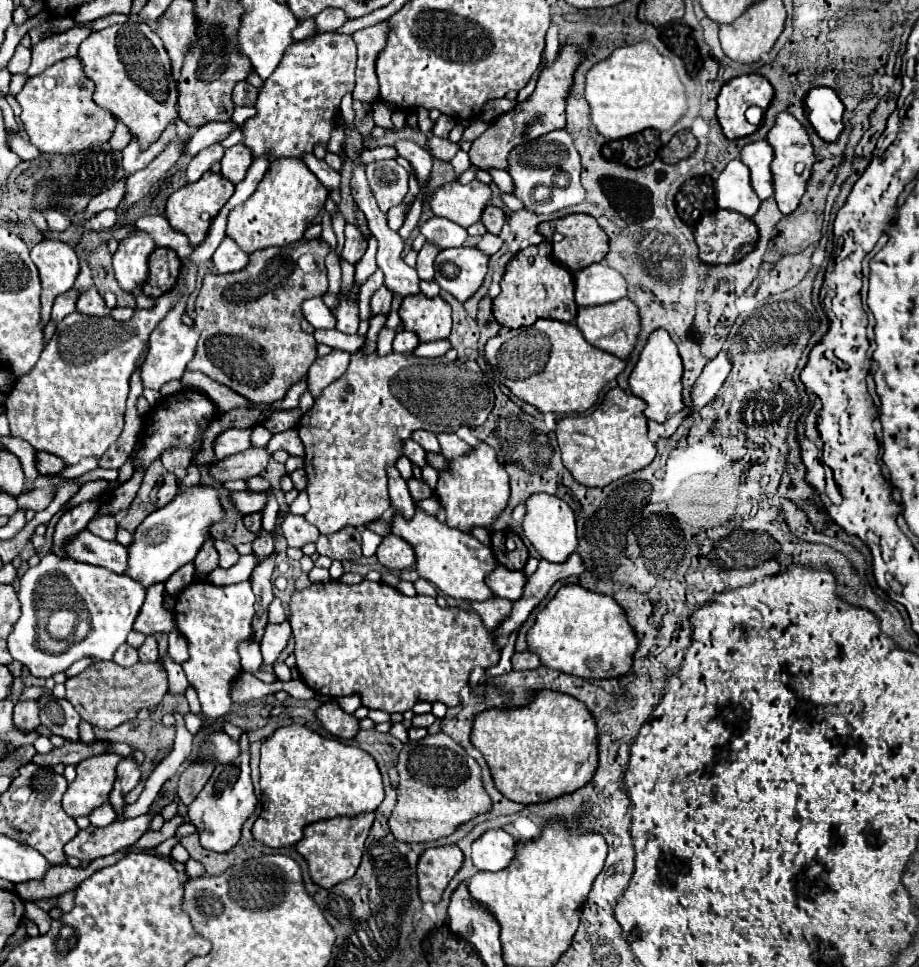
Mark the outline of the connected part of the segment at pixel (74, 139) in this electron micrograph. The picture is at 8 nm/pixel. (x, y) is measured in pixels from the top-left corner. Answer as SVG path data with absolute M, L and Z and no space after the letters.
M76 56L56 62L36 78L28 78L16 100L22 106L20 118L30 142L48 154L78 154L108 142L116 128L116 118L96 106L92 94L94 82L84 74L84 66Z

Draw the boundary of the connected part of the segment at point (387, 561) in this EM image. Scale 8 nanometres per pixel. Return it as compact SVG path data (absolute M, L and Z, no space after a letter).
M386 536L376 552L378 562L388 570L406 570L416 564L414 548L400 536Z

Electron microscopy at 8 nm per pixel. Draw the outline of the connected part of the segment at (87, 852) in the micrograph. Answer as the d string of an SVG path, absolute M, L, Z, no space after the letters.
M138 816L130 818L126 822L112 822L110 826L96 828L88 826L86 830L80 830L66 846L66 856L76 856L82 862L92 862L96 858L114 854L118 850L124 850L140 840L140 836L150 826L150 816Z

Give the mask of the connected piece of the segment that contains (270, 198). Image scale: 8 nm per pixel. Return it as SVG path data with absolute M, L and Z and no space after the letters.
M278 158L268 174L258 184L256 192L228 216L226 234L246 252L264 250L268 246L288 246L298 242L312 220L324 208L328 190L322 182L302 164L300 158Z

